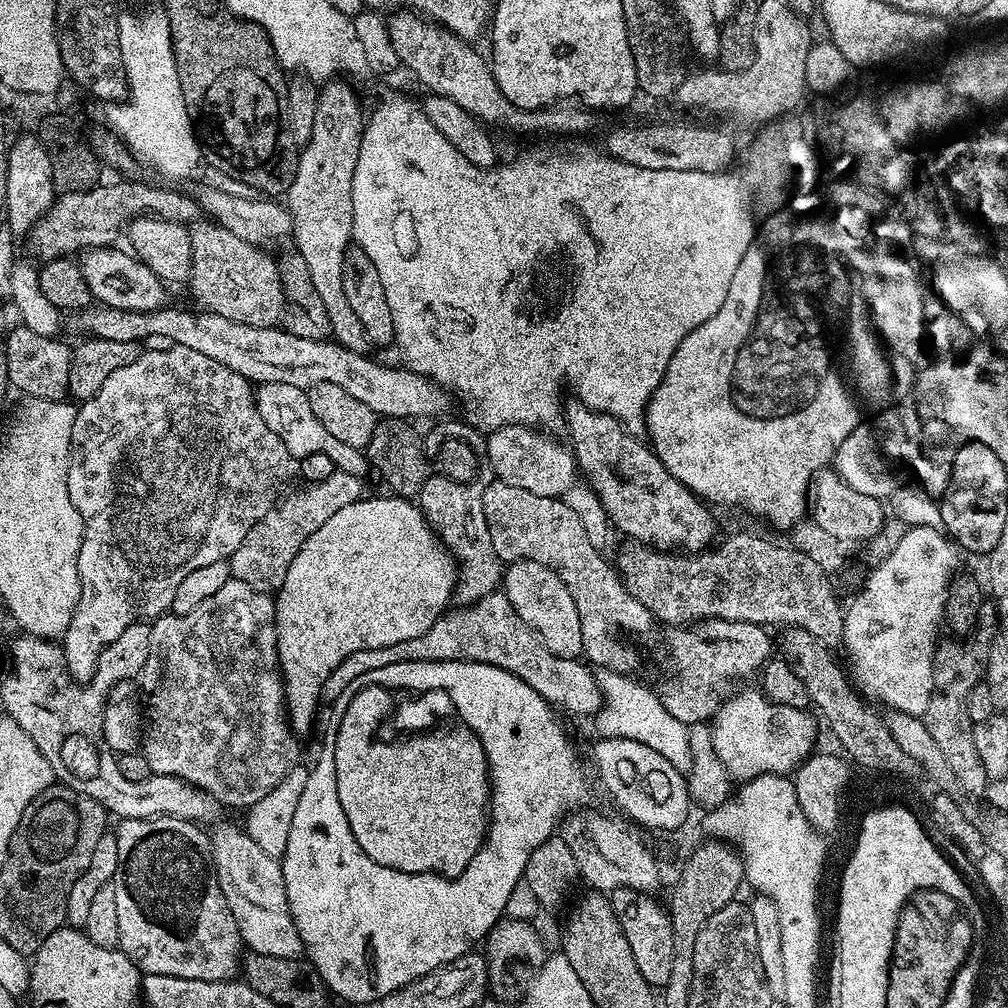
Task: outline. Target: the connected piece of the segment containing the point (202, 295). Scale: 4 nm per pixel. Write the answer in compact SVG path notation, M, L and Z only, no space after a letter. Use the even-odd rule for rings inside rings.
M200 218L188 228L190 254L192 255L192 296L205 312L213 312L222 318L230 318L230 322L242 322L242 326L258 326L259 328L275 328L280 324L283 312L284 295L280 282L280 271L275 259L267 256L268 252L250 242L242 242L235 234L230 234L221 224L213 224L207 218Z

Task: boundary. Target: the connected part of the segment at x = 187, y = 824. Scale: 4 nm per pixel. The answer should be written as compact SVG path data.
M152 816L149 820L121 819L119 824L120 829L115 829L114 832L118 842L118 870L114 870L111 886L118 905L120 951L130 957L141 973L144 974L166 974L174 978L190 978L191 980L226 980L235 977L238 972L238 965L242 960L240 927L236 924L234 914L222 894L220 883L216 877L216 869L212 867L212 845L209 833L203 832L199 823L191 820L179 820L173 816Z

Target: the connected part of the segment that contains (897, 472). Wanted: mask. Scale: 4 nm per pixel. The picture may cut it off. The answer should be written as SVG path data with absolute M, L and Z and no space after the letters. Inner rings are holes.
M900 402L877 411L873 420L865 419L842 442L834 457L835 471L858 494L877 498L891 497L905 483L910 469L920 457L920 425L922 417L911 403Z

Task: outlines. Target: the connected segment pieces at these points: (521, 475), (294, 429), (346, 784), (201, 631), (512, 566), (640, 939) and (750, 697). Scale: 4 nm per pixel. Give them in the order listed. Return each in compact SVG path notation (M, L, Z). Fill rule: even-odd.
M511 424L501 428L493 428L487 433L486 443L488 445L488 455L486 463L492 467L492 476L497 480L506 482L510 486L518 486L518 490L530 490L530 494L542 494L542 498L563 497L569 488L573 487L577 479L578 469L575 459L563 443L555 444L548 436L543 436L540 432L535 432L535 427L526 424Z
M262 384L255 389L254 395L258 414L262 414L262 422L266 422L266 426L270 426L270 430L280 436L280 441L292 456L299 458L315 452L326 454L326 458L334 462L337 470L361 478L367 477L367 472L370 472L367 455L359 448L346 446L346 442L338 442L338 438L334 438L334 434L330 434L330 430L326 430L326 426L322 426L318 418L314 418L314 410L310 410L305 389L285 384Z
M375 684L362 690L348 703L348 708L338 721L340 728L336 737L331 741L334 746L334 774L338 774L338 802L342 802L342 810L346 810L346 822L350 822L350 830L354 830L354 838L358 838L358 846L370 854L372 864L381 864L384 870L393 868L403 872L437 872L439 876L457 876L470 866L474 854L484 844L486 825L490 820L490 777L488 775L488 759L484 753L482 742L474 734L474 730L463 722L455 722L449 728L433 727L431 730L421 731L419 734L408 734L405 740L376 740L376 731L384 719L391 717L394 712L392 704L393 693L383 684Z
M231 578L217 590L211 598L206 598L202 606L194 606L190 614L165 614L155 617L151 621L152 633L150 634L150 654L142 666L138 677L138 687L142 697L142 712L146 717L146 727L142 732L142 751L146 762L150 762L153 773L157 776L177 776L190 782L196 788L212 797L213 801L229 804L232 808L247 810L251 808L258 798L270 794L290 770L301 763L301 741L290 731L286 719L284 706L284 685L280 675L280 659L276 649L276 601L269 593L254 590L254 586L246 586L246 582Z
M514 560L503 569L502 591L510 606L514 606L518 618L522 618L522 622L526 622L526 626L535 632L550 654L575 660L583 653L578 606L574 606L574 598L558 573L542 566L542 562Z
M615 888L610 893L612 909L630 942L630 951L634 953L634 962L642 970L642 978L652 985L653 989L663 989L670 982L670 962L674 962L674 934L668 917L667 907L655 900L655 895L638 888Z
M763 691L740 692L729 700L727 697L711 721L714 754L718 754L729 777L736 782L753 780L767 772L791 773L816 748L815 719L811 711L774 703Z

